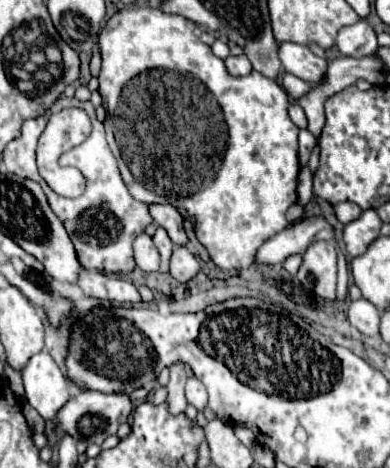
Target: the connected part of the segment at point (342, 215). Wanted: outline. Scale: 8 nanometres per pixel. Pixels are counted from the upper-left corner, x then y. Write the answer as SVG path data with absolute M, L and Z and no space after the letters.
M344 201L344 203L334 205L334 211L336 211L338 221L342 221L344 225L350 223L352 219L358 219L362 215L362 209L356 203L350 203L350 201Z

